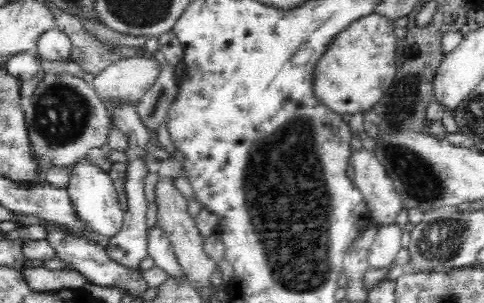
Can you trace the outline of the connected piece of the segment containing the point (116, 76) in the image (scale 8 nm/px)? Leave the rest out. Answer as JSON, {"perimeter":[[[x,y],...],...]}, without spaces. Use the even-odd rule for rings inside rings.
{"perimeter":[[[144,54],[142,56],[116,60],[108,67],[104,67],[100,73],[87,78],[90,87],[96,91],[96,95],[99,96],[100,102],[104,104],[108,114],[109,139],[106,143],[110,149],[124,151],[126,145],[128,145],[128,139],[124,136],[124,133],[113,125],[113,111],[116,108],[121,108],[124,104],[130,104],[130,106],[135,107],[144,93],[154,85],[154,81],[158,77],[160,69],[158,62],[154,58],[146,58],[146,56],[147,54]]]}

